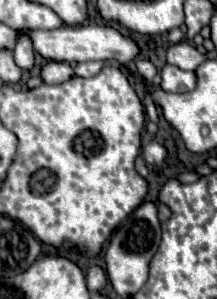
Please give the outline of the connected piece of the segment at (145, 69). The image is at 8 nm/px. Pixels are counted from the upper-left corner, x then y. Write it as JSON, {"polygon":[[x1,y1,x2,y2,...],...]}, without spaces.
{"polygon":[[137,58,135,60,135,66,137,66,137,72,147,78,147,80,153,80,153,76,157,74,157,68,149,62,149,60,143,60,143,58]]}

